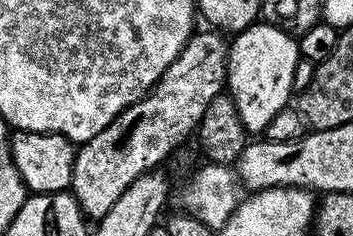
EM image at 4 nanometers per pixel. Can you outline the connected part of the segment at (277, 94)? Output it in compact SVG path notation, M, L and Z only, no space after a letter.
M264 21L256 22L232 38L227 51L226 88L248 134L266 134L273 115L288 108L294 94L293 74L300 60L298 40Z

